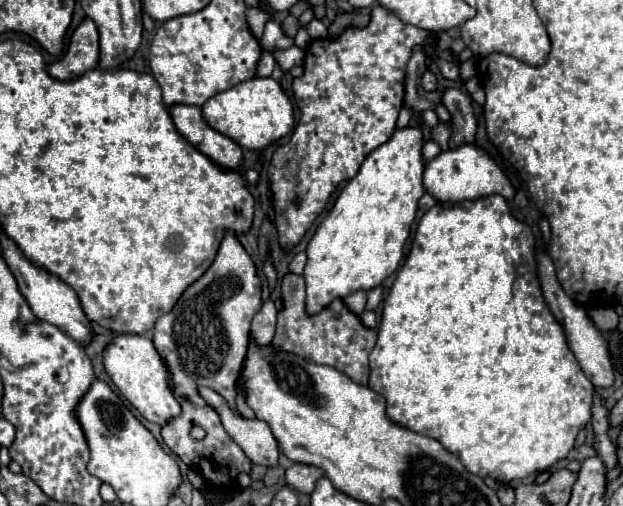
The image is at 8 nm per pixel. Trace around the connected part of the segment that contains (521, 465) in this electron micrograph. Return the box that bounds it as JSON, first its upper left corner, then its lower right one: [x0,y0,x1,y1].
[369,195,593,483]

